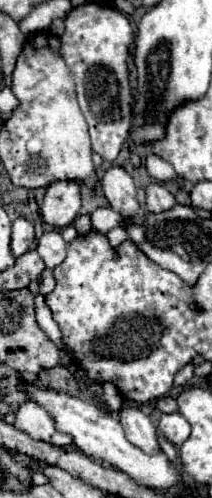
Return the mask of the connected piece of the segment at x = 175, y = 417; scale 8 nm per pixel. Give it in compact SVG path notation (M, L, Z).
M179 412L163 414L161 420L159 420L159 430L175 446L181 446L189 438L189 432L191 432L189 422Z

